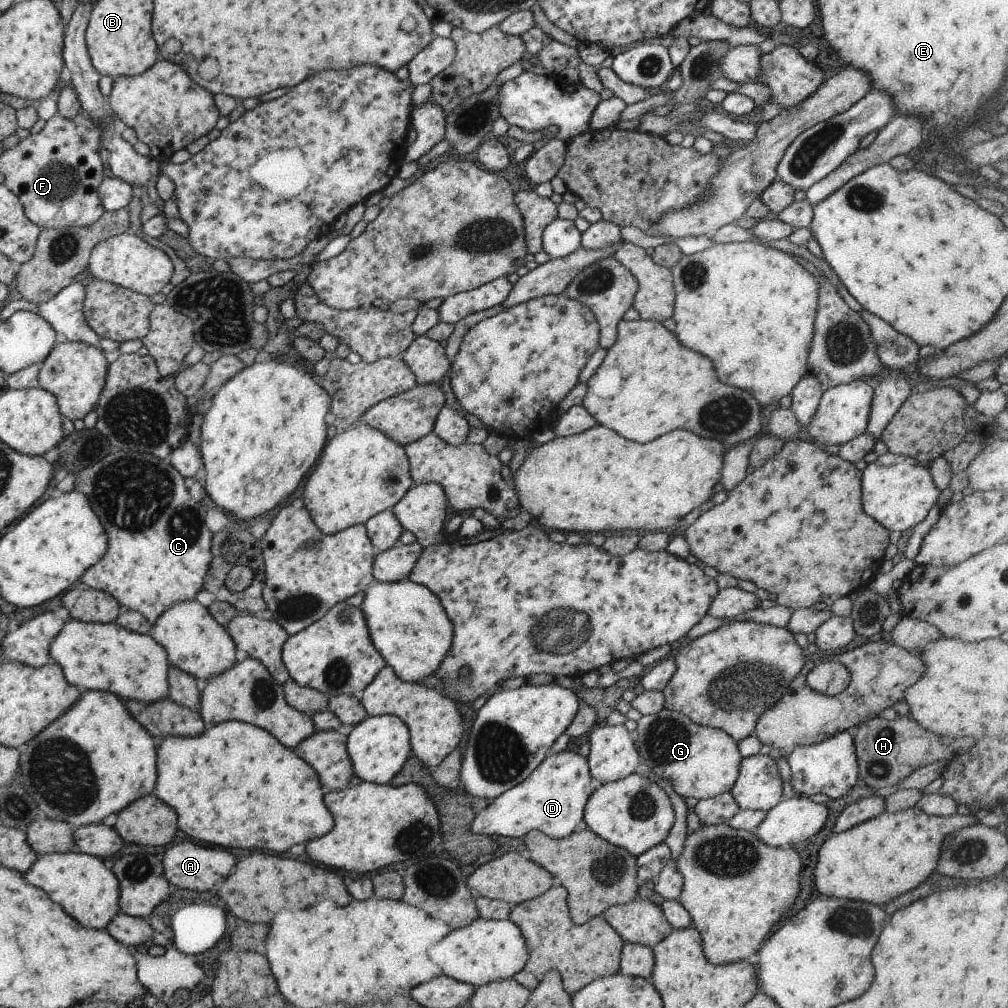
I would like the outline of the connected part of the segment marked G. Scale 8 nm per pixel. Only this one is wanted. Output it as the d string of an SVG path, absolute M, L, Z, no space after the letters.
M663 708L658 713L643 715L636 722L636 731L636 749L642 765L648 767L658 778L667 779L680 797L698 800L713 798L729 791L737 780L742 757L737 749L736 740L722 730L702 727L683 713Z

